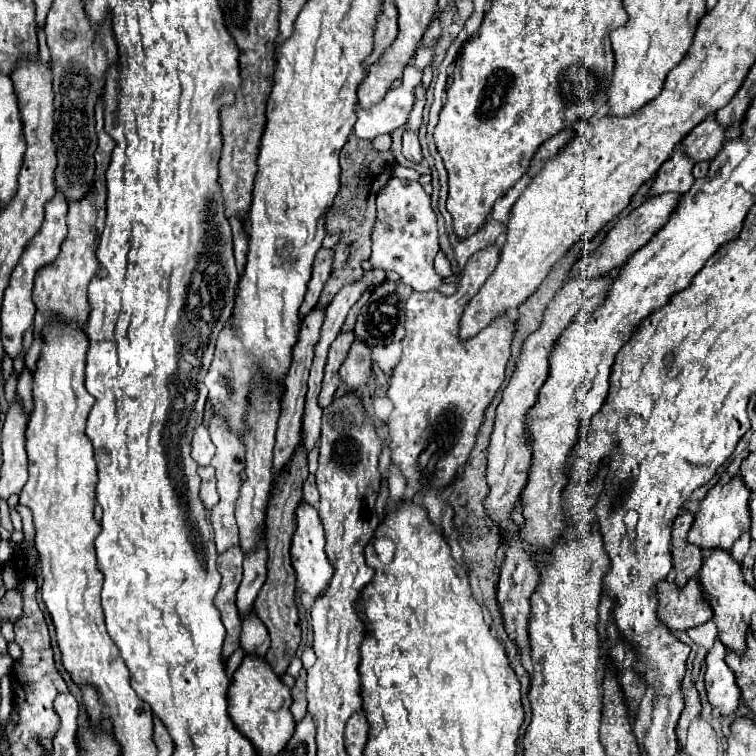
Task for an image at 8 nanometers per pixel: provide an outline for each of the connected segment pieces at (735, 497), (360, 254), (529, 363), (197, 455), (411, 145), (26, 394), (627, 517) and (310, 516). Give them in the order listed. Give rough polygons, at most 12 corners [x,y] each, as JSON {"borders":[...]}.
{"borders":[[[740,476],[700,502],[688,542],[730,550],[748,530]],[[350,134],[326,232],[342,234],[318,306],[362,278],[392,152]],[[620,270],[568,280],[522,346],[488,446],[486,508],[504,536],[528,478],[528,412],[550,352]],[[204,426],[194,430],[192,458],[208,466],[214,456],[214,444]],[[404,130],[404,158],[424,160],[416,132]],[[26,368],[18,378],[18,398],[26,414],[34,408],[32,376]],[[634,510],[624,514],[630,540],[636,538],[639,514]],[[296,510],[292,564],[300,592],[328,588],[332,564],[324,552],[318,510]]]}

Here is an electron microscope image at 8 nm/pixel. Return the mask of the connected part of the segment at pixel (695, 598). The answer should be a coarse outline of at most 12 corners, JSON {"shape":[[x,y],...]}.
{"shape":[[696,578],[658,584],[658,618],[690,630],[712,618]]}

